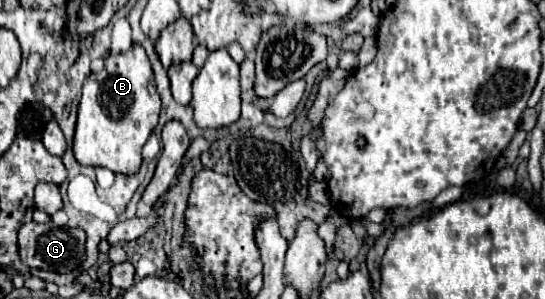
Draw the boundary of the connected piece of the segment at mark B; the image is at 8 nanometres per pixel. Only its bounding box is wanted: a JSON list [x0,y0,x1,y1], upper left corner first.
[74,44,160,174]

